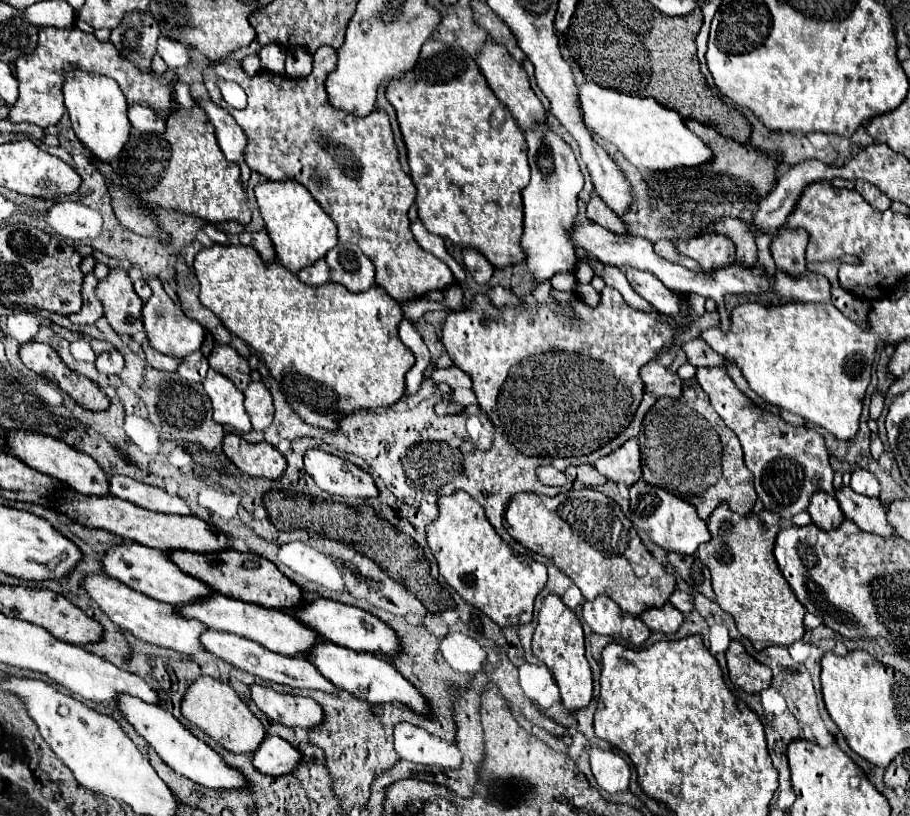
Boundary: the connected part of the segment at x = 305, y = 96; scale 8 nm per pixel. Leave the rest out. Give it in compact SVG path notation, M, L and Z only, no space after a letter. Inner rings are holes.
M324 45L314 53L314 67L308 77L290 79L272 73L258 73L256 77L248 77L242 71L240 63L220 61L204 71L204 85L208 87L212 101L222 109L226 109L248 137L246 145L248 167L252 171L258 171L270 181L298 181L300 185L304 185L338 225L338 241L356 243L362 249L362 253L374 263L378 275L376 283L382 289L386 289L390 297L394 297L398 303L406 303L426 295L428 291L434 289L442 291L454 283L454 277L448 265L442 263L432 253L424 251L414 241L412 231L408 229L408 209L414 203L416 187L398 163L390 121L384 111L372 111L368 117L354 117L344 111L336 111L332 105L328 105L324 81L328 73L334 71L334 67L336 67L336 49ZM216 77L224 81L234 81L246 91L248 105L242 111L232 109L224 101Z

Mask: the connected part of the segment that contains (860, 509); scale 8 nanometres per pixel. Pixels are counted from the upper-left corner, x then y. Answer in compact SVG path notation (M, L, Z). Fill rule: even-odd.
M842 487L840 491L834 493L842 513L852 519L862 531L866 533L874 533L880 537L894 537L892 527L888 525L888 521L884 521L884 507L880 503L878 497L866 497L866 495L858 495L854 493L850 487Z

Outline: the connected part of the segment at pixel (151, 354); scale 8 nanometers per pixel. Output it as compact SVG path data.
M146 347L146 361L158 369L158 371L176 371L178 369L178 359L176 357L170 357L170 355L162 355L158 351L154 351L152 347Z

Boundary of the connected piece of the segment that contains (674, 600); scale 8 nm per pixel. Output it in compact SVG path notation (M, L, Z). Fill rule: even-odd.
M674 591L672 597L670 597L670 603L672 603L678 611L682 611L682 613L690 613L690 611L694 609L690 595L684 593L684 591Z

